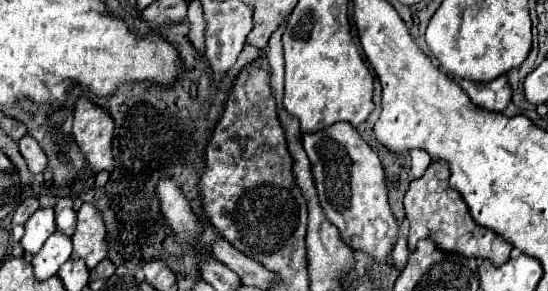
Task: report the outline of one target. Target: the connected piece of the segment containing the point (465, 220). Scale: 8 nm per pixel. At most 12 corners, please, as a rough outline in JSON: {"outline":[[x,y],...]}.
{"outline":[[434,160],[404,196],[408,246],[432,238],[442,250],[488,258],[512,246],[478,226]]}

